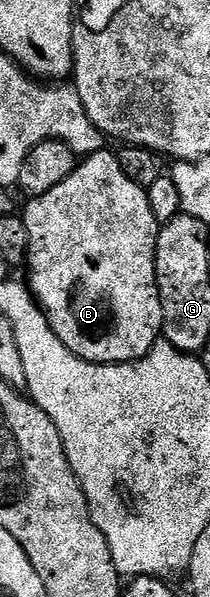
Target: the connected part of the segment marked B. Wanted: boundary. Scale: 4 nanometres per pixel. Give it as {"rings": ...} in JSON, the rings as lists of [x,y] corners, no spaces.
{"rings":[[[102,150],[84,157],[78,163],[76,170],[55,190],[47,190],[47,194],[32,197],[28,201],[25,212],[23,208],[23,219],[27,226],[27,238],[29,239],[29,250],[27,253],[27,269],[29,268],[29,280],[27,287],[33,293],[34,300],[41,306],[45,313],[51,330],[75,354],[79,359],[86,360],[88,364],[130,364],[132,360],[141,360],[153,349],[153,343],[161,336],[161,295],[157,285],[157,267],[155,266],[155,254],[157,253],[157,234],[159,225],[155,214],[151,214],[151,202],[146,189],[140,188],[127,174],[123,174],[123,166],[119,166],[116,155],[109,150]]]}

